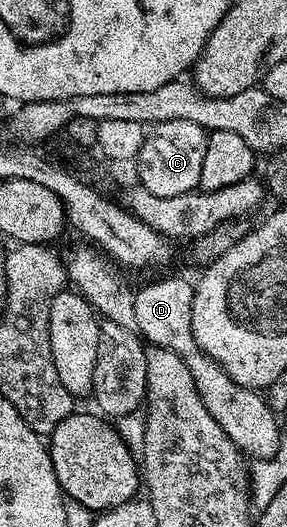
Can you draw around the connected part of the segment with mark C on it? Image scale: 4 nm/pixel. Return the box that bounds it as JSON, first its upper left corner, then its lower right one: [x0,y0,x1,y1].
[133,120,208,196]

